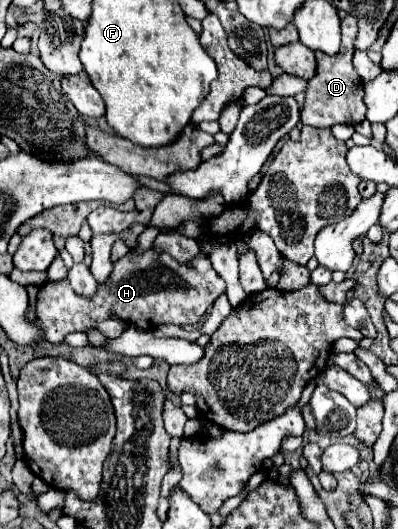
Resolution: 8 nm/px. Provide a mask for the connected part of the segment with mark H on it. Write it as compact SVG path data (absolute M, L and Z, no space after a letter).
M202 254L196 256L192 260L192 264L188 264L188 266L178 264L174 258L160 258L160 264L156 266L156 270L126 270L126 258L116 260L112 266L114 266L114 270L112 270L110 278L104 284L98 284L98 292L92 298L78 296L70 288L70 282L66 278L58 280L58 282L46 282L40 288L36 312L38 312L38 322L46 332L46 340L50 340L52 344L60 344L66 334L90 332L96 328L98 322L108 320L112 316L126 320L126 322L130 322L142 330L154 330L156 326L162 326L162 324L176 324L176 326L198 324L200 318L204 316L204 312L208 310L208 306L212 306L214 300L226 292L226 282L214 272L210 260Z

